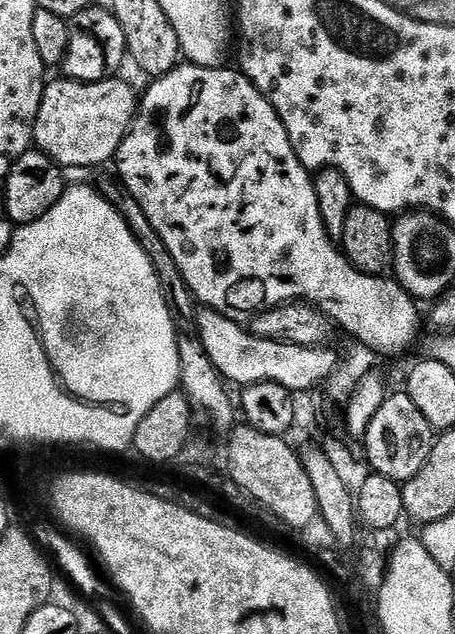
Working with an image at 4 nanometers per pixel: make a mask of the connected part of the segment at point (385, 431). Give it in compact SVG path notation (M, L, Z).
M393 391L386 397L377 414L369 422L367 436L362 440L362 447L367 447L367 460L371 463L370 471L377 475L398 482L414 478L426 464L434 448L437 431L421 414L413 398L406 391Z

